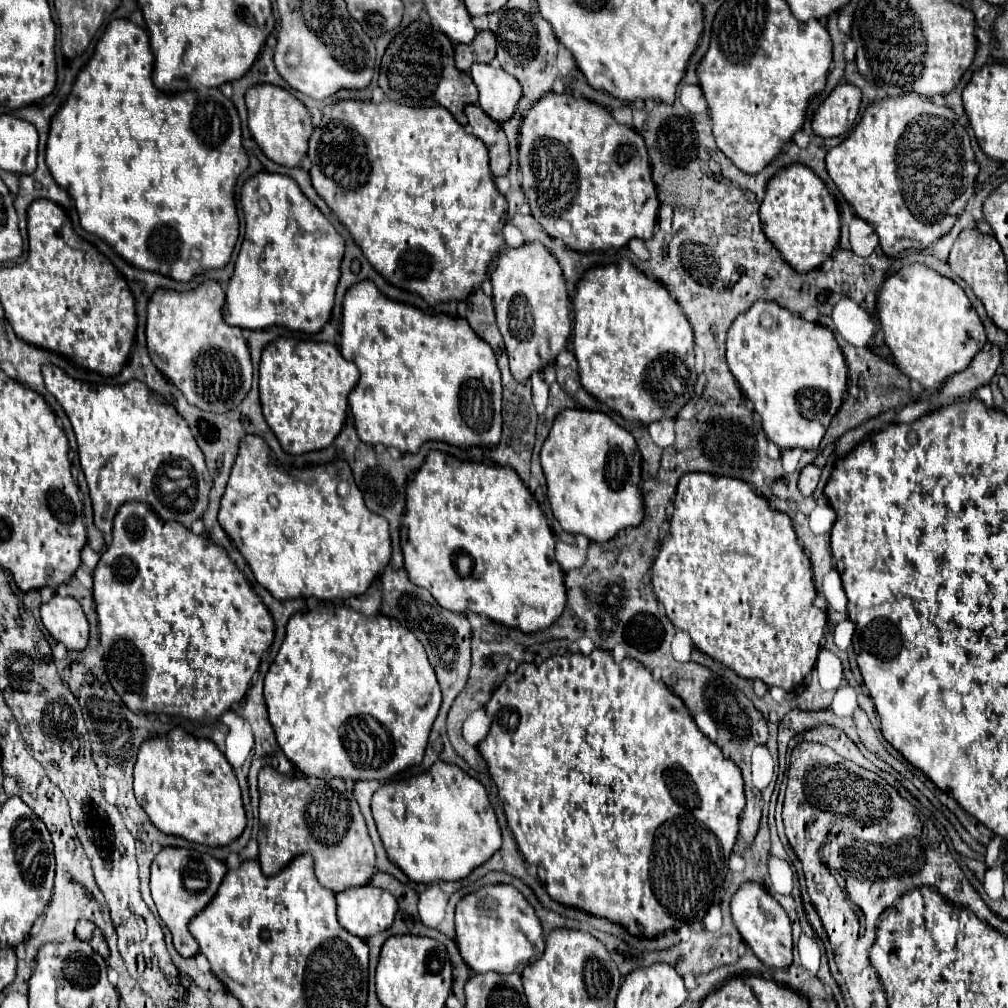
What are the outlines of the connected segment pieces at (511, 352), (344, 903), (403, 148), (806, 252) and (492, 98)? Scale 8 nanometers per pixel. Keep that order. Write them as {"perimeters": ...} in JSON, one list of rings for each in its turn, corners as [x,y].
{"perimeters":[[[[528,243],[518,249],[504,249],[492,273],[494,309],[498,329],[504,337],[510,371],[516,381],[526,383],[532,373],[554,365],[560,351],[566,349],[572,319],[566,279],[558,261],[542,243]]],[[[370,883],[338,893],[336,901],[338,921],[362,939],[386,931],[398,911],[394,895]]],[[[354,99],[340,101],[334,107],[330,107],[328,111],[324,111],[322,121],[314,129],[308,145],[310,145],[308,157],[312,161],[310,177],[312,177],[312,185],[314,185],[316,193],[326,201],[326,205],[334,211],[334,215],[348,227],[350,235],[356,239],[356,245],[364,251],[364,257],[372,263],[372,267],[376,267],[376,271],[388,283],[420,295],[430,307],[434,307],[436,303],[450,301],[450,299],[462,301],[482,285],[490,263],[506,247],[502,227],[506,223],[506,207],[508,205],[506,205],[504,195],[500,195],[494,185],[494,175],[490,173],[490,167],[488,167],[488,149],[484,147],[484,143],[478,137],[466,133],[466,129],[444,107],[412,109],[412,107],[406,107],[400,103],[392,103],[390,99],[382,101],[382,103],[354,101]]],[[[790,165],[770,179],[760,205],[760,221],[764,235],[774,243],[784,261],[798,273],[818,269],[836,249],[830,247],[828,235],[840,237],[838,205],[820,177],[806,165]]],[[[476,63],[470,69],[470,77],[474,79],[480,99],[478,105],[494,119],[494,121],[508,121],[516,113],[516,105],[522,97],[522,85],[510,73],[500,67]]]]}

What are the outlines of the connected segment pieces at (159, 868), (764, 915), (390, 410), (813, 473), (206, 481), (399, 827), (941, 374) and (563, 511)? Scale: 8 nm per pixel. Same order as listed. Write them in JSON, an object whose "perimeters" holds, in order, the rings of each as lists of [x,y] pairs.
{"perimeters":[[[[168,847],[154,859],[152,873],[150,873],[152,899],[156,903],[156,911],[158,911],[160,919],[164,921],[164,925],[172,933],[176,951],[182,957],[196,957],[198,955],[198,941],[188,931],[188,923],[212,901],[226,871],[228,871],[226,865],[220,863],[218,859],[214,859],[212,855],[192,851],[192,849]]],[[[744,883],[732,897],[732,917],[742,939],[750,945],[754,955],[768,967],[786,969],[792,963],[792,929],[782,905],[764,891],[758,883]]],[[[372,281],[368,283],[356,283],[356,287],[348,289],[348,295],[344,295],[344,311],[342,311],[342,333],[340,333],[340,353],[344,355],[344,359],[352,361],[358,371],[360,371],[360,381],[358,387],[350,393],[350,409],[354,415],[354,423],[356,423],[356,431],[358,437],[364,443],[370,445],[384,445],[384,447],[394,447],[400,453],[418,453],[418,449],[426,443],[426,441],[444,441],[448,445],[460,447],[460,449],[468,449],[468,447],[492,447],[498,445],[500,435],[502,435],[502,407],[500,407],[500,399],[502,399],[502,385],[500,385],[500,371],[496,367],[496,357],[492,355],[492,349],[488,347],[488,343],[484,343],[474,331],[472,327],[468,327],[468,323],[464,323],[464,319],[452,319],[448,315],[426,315],[420,309],[412,307],[412,305],[404,305],[404,303],[396,303],[392,299],[388,299],[386,295],[382,295],[376,285]]],[[[810,463],[810,465],[806,465],[806,467],[802,469],[800,481],[798,481],[798,487],[800,487],[802,495],[808,497],[808,495],[814,493],[814,489],[816,489],[816,485],[818,485],[818,479],[820,479],[820,473],[822,473],[822,469],[816,467],[814,463]]],[[[44,365],[44,383],[46,389],[56,397],[56,401],[66,411],[76,441],[78,441],[78,455],[82,463],[82,471],[88,481],[90,499],[94,505],[94,525],[104,533],[112,533],[112,521],[120,505],[128,501],[142,501],[148,503],[162,519],[178,521],[184,527],[190,527],[196,519],[200,519],[208,507],[208,495],[212,489],[212,477],[206,469],[204,455],[194,441],[192,431],[182,415],[164,401],[162,395],[156,395],[140,381],[128,381],[120,387],[110,385],[94,385],[82,383],[66,375],[56,365]]],[[[434,763],[416,777],[380,787],[372,797],[372,815],[388,859],[416,883],[460,881],[502,845],[484,785],[450,763]]],[[[920,263],[908,265],[884,281],[878,297],[878,319],[882,323],[886,345],[896,361],[896,367],[900,367],[900,371],[910,379],[918,381],[922,389],[932,393],[940,391],[940,387],[954,373],[964,371],[974,359],[974,355],[986,345],[984,325],[966,293],[952,279],[942,277],[934,269]]],[[[582,409],[562,411],[552,425],[540,459],[548,483],[548,499],[564,531],[606,543],[618,531],[636,527],[644,519],[640,451],[634,437],[608,415]]]]}

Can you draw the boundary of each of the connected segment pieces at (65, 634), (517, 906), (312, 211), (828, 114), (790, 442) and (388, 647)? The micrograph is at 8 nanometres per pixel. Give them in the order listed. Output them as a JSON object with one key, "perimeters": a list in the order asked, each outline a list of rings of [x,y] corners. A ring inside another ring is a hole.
{"perimeters":[[[[54,595],[50,603],[42,605],[40,613],[48,633],[68,651],[86,649],[90,635],[88,619],[76,599]]],[[[488,885],[478,891],[466,895],[456,907],[456,943],[460,947],[460,955],[476,973],[522,973],[526,965],[540,959],[544,951],[544,935],[540,919],[534,913],[534,907],[516,891],[512,885]]],[[[258,173],[242,187],[242,207],[246,215],[246,235],[236,261],[234,275],[228,283],[224,321],[240,329],[262,331],[272,325],[290,327],[290,331],[320,333],[334,309],[334,293],[340,279],[340,263],[344,257],[344,239],[320,209],[304,197],[294,179],[278,173]]],[[[838,85],[814,113],[812,129],[820,137],[838,137],[852,129],[862,103],[862,91],[856,85]]],[[[756,301],[732,323],[726,359],[742,393],[754,403],[768,441],[780,449],[818,449],[848,389],[848,367],[828,327],[796,317],[776,303]],[[762,313],[772,317],[770,327],[760,323]]],[[[318,605],[310,611],[300,611],[300,615],[292,615],[286,627],[286,639],[264,679],[264,697],[270,713],[270,725],[274,727],[276,741],[284,755],[304,773],[310,777],[340,777],[340,779],[352,779],[352,781],[362,781],[362,779],[388,779],[406,767],[418,765],[424,757],[424,749],[428,743],[428,735],[432,729],[432,723],[438,715],[440,709],[440,687],[436,683],[436,675],[432,671],[432,665],[428,663],[424,647],[420,647],[420,641],[406,629],[396,623],[396,619],[388,619],[386,615],[364,615],[358,611],[352,611],[348,607],[324,607]]]]}

